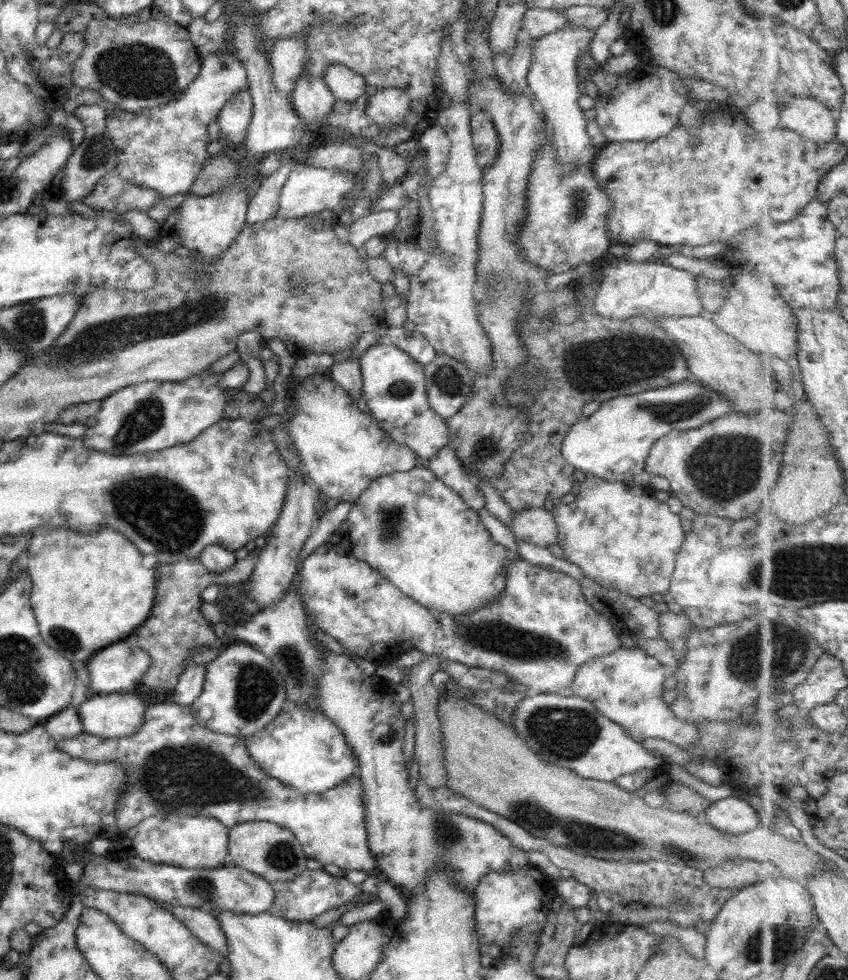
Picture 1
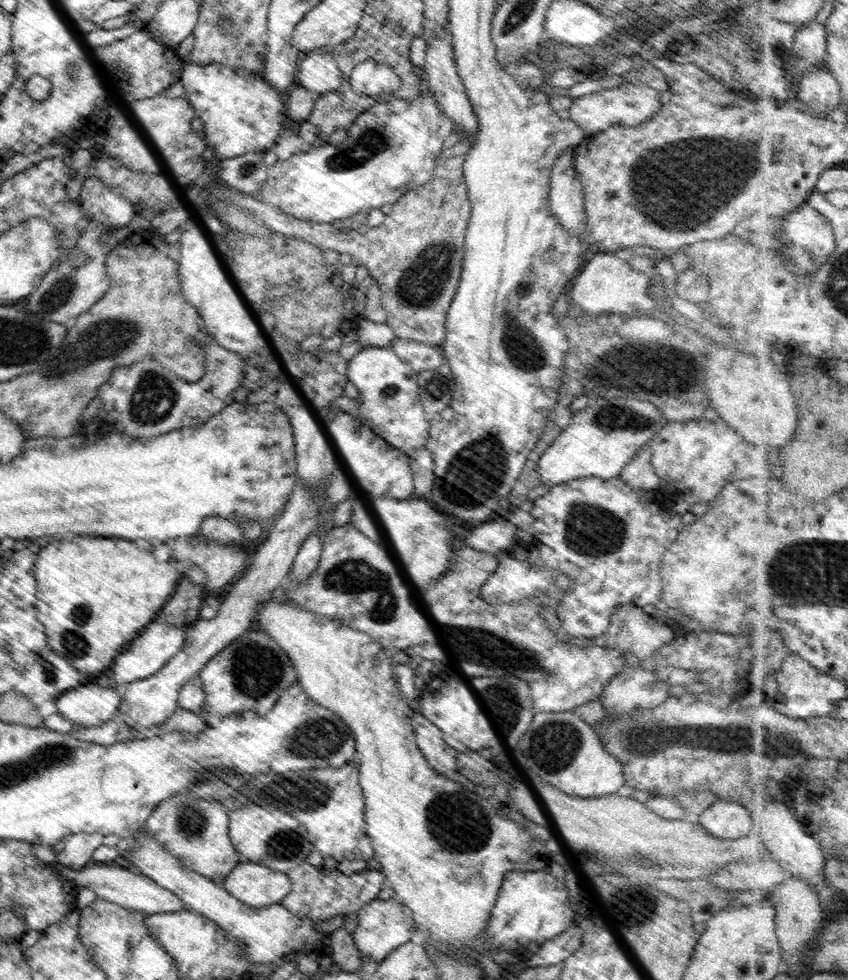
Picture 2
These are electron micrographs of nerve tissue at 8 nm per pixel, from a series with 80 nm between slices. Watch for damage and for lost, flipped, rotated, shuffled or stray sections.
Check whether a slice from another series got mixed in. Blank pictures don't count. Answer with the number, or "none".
none

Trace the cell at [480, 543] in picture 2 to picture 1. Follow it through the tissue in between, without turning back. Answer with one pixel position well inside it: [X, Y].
[535, 525]

